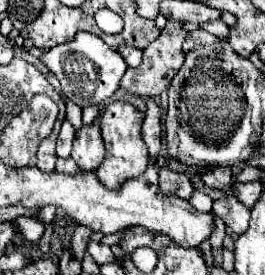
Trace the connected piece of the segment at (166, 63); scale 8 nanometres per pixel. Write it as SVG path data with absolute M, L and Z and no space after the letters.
M169 20L167 26L163 28L161 36L151 42L151 46L147 46L143 50L143 64L137 66L137 68L129 68L121 80L121 86L127 90L127 92L133 92L133 94L139 94L139 96L159 96L161 92L169 90L171 86L171 80L173 76L179 72L179 68L183 66L183 60L185 60L185 52L183 52L183 42L187 38L187 30L185 30L185 22L181 20Z

